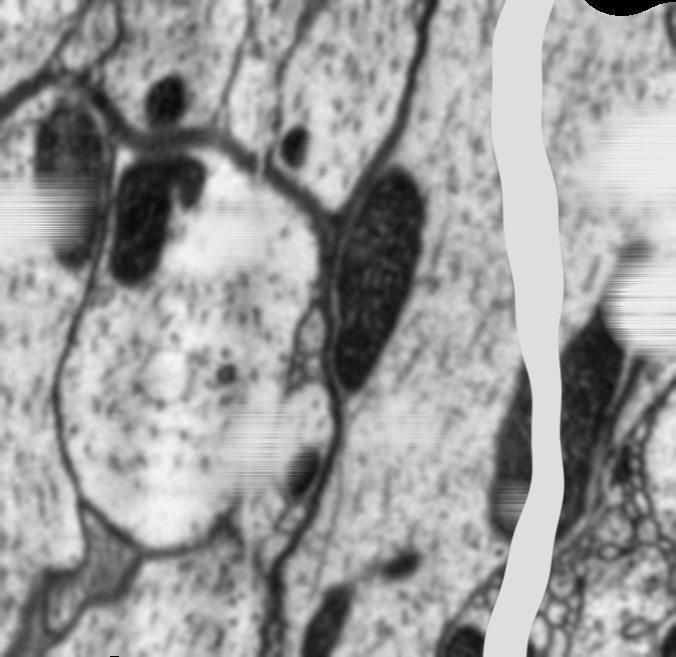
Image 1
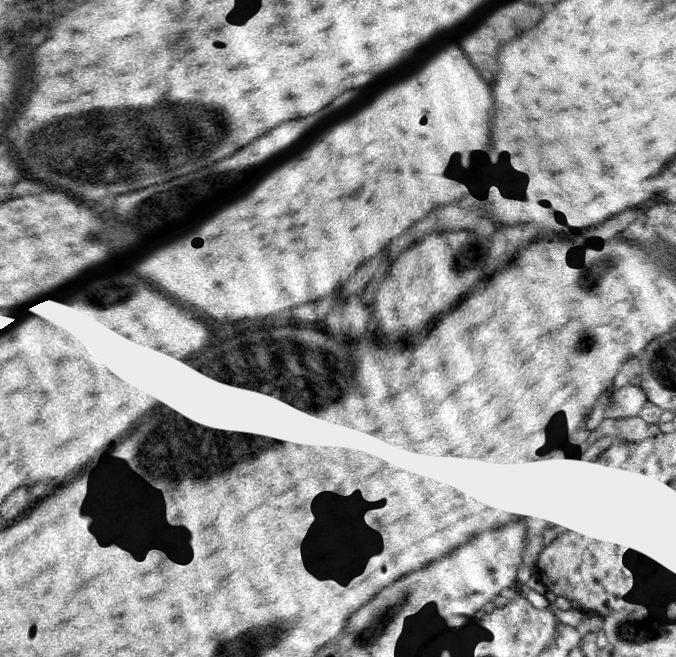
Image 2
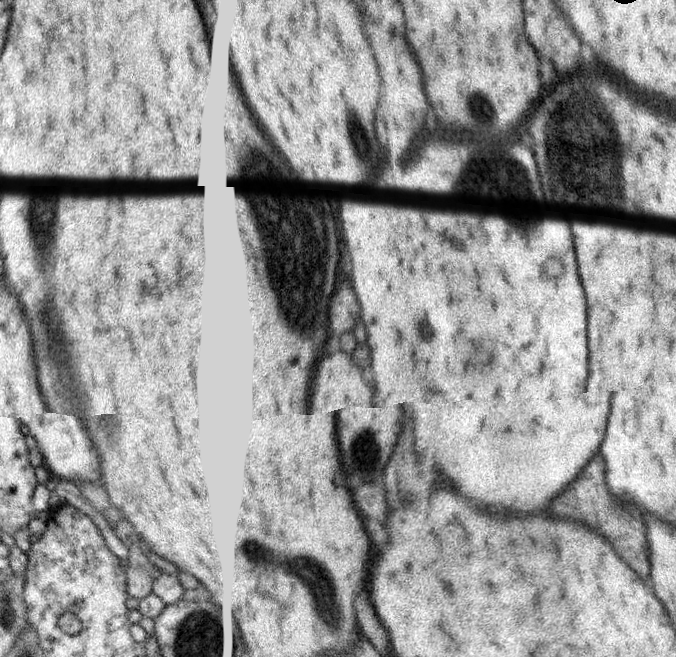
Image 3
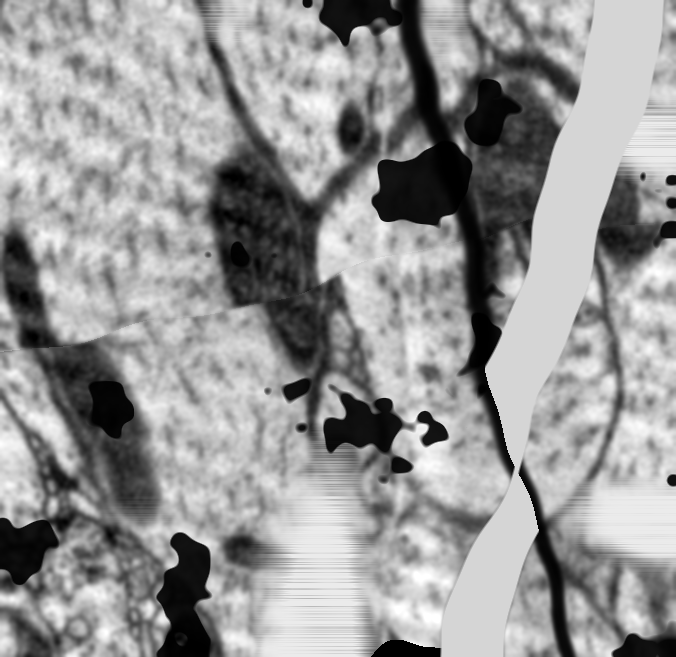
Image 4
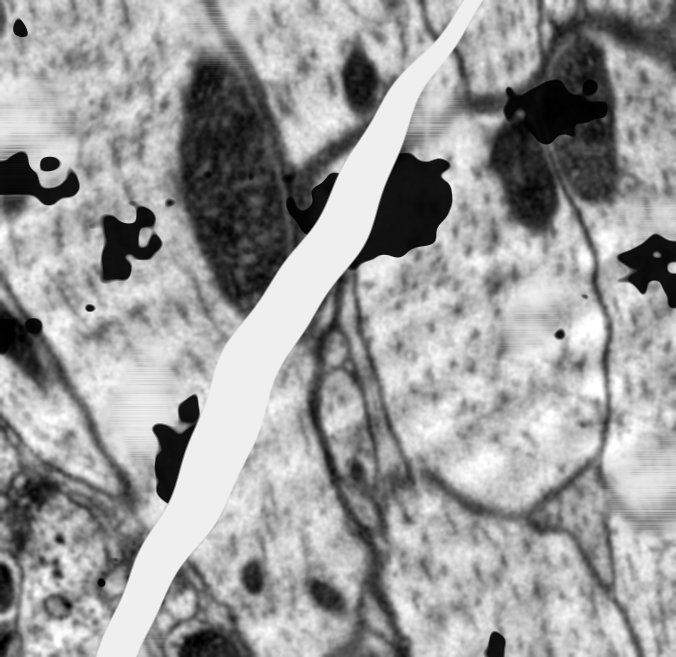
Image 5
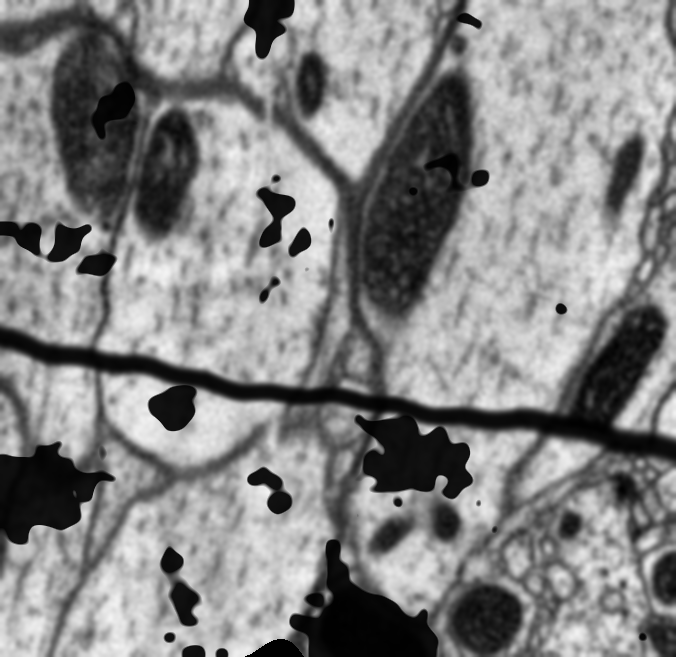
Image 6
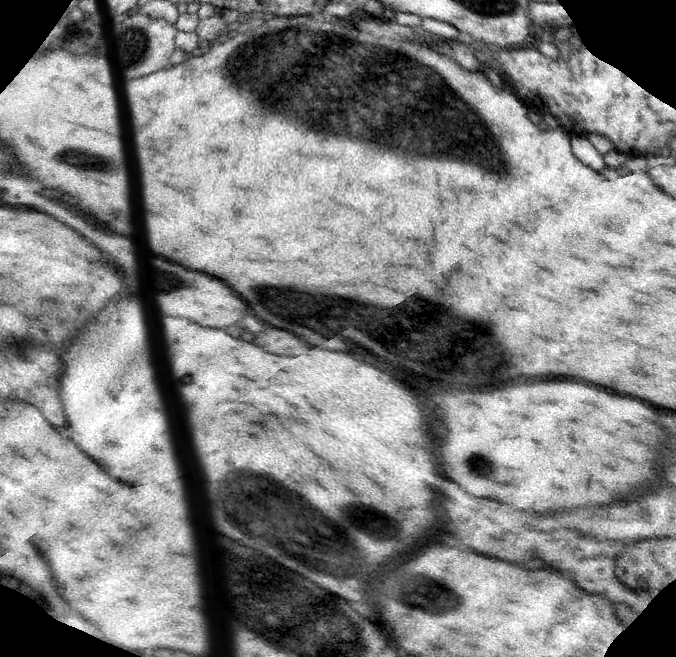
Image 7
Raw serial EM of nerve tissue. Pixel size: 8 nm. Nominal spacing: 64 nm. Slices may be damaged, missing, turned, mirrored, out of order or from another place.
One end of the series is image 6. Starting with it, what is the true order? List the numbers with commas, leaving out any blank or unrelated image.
6, 5, 2, 3, 4, 1, 7

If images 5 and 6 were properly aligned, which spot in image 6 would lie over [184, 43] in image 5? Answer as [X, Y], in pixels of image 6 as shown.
[470, 80]

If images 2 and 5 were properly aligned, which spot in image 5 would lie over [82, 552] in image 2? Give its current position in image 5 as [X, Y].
[157, 35]

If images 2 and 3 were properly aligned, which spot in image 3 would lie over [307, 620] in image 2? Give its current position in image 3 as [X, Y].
[38, 242]

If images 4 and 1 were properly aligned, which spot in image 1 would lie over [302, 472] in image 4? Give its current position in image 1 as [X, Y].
[344, 488]

